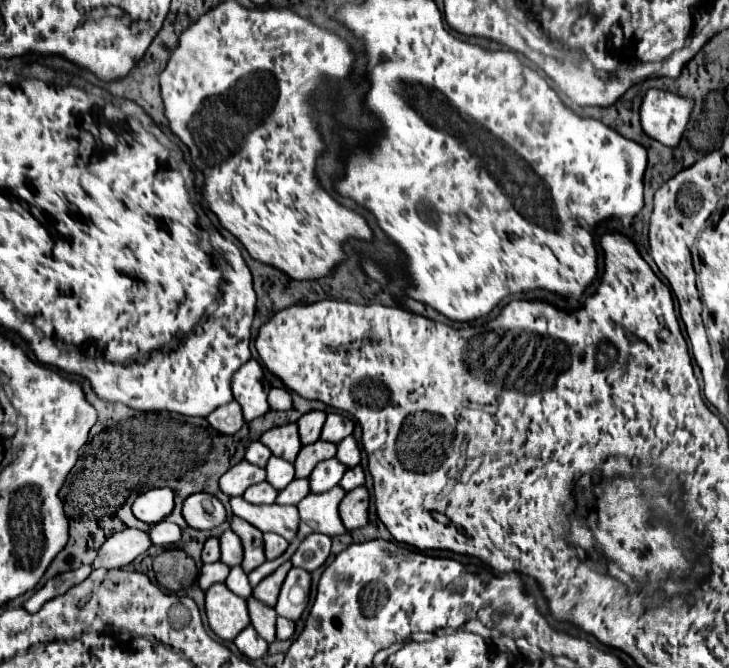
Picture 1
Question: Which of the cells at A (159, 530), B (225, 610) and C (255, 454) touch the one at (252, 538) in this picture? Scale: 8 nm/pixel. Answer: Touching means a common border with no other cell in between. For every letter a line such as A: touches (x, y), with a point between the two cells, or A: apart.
A: apart
B: apart
C: apart

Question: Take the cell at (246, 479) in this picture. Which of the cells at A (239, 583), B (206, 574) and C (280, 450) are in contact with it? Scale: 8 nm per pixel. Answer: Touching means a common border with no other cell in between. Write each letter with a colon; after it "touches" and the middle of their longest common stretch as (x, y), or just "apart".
A: apart
B: apart
C: apart

